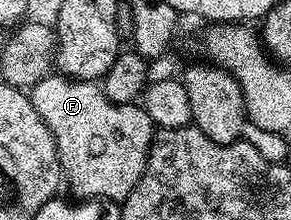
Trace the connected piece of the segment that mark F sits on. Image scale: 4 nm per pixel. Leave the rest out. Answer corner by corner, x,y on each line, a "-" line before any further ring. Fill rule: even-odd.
53,72
31,86
30,97
38,116
42,116
46,128
50,128
54,136
56,154
60,157
60,168
66,179
66,186
77,194
75,197
80,200
105,198
103,201
108,204
123,203
130,192
134,192
138,180
144,175
148,153
152,147
154,127
143,105
111,102
104,95
99,81
81,82
78,78
66,78
59,72

